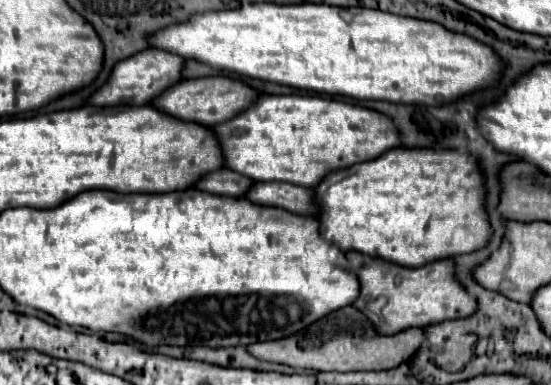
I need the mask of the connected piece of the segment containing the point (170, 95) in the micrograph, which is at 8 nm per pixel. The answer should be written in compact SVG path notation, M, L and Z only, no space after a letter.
M208 76L208 78L196 78L196 80L182 80L176 86L168 88L152 104L176 118L198 122L204 126L216 126L216 122L226 122L226 118L232 118L232 114L240 114L240 110L246 108L248 102L252 102L252 98L258 98L258 96L260 92L242 80L228 78L228 76Z

